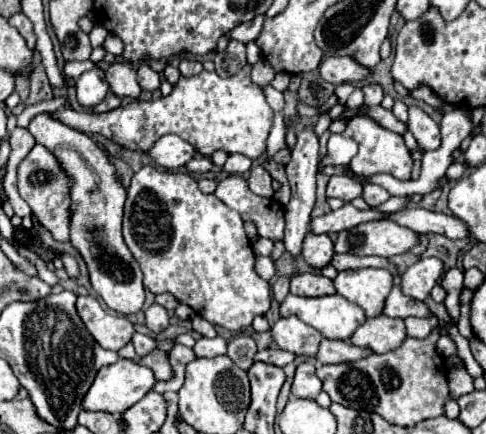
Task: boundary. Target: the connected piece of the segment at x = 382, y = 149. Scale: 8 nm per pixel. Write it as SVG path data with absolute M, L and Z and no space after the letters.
M355 116L355 118L349 120L343 136L351 136L359 144L359 152L351 160L351 170L357 176L373 176L373 174L385 172L385 174L391 174L391 176L395 176L399 180L409 180L411 178L413 160L411 160L411 152L405 146L401 134L395 134L391 130L381 128L377 122L373 122L367 116Z

